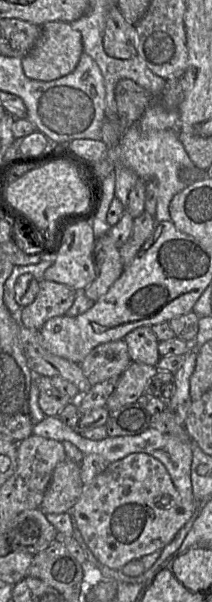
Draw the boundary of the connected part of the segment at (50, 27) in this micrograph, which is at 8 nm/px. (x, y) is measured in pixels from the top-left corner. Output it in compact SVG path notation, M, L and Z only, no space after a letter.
M51 21L41 25L41 34L33 48L21 59L24 74L32 80L49 82L73 72L84 48L81 33L69 22Z

